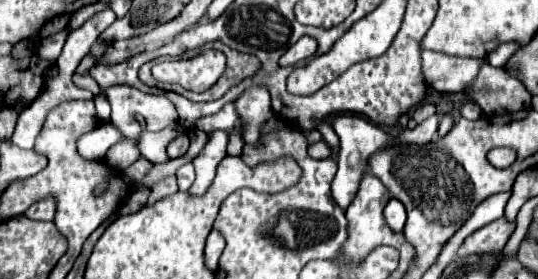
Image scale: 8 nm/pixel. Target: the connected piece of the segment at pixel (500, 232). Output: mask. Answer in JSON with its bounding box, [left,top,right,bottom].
[457,217,515,257]

